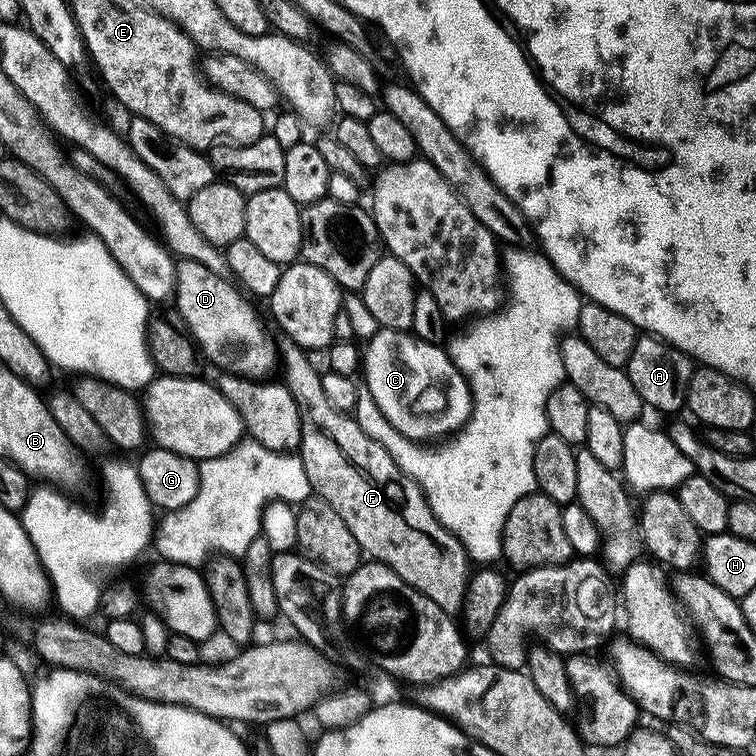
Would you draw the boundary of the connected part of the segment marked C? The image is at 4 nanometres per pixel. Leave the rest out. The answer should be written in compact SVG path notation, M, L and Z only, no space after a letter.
M393 328L377 330L362 352L363 376L368 383L365 384L366 391L374 398L378 410L382 410L385 418L404 436L424 438L427 432L436 432L443 424L448 434L455 433L463 428L472 412L472 393L451 356L441 345L422 342L408 332L395 332Z

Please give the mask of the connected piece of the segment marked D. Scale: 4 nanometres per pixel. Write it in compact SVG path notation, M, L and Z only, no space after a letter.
M180 260L176 266L174 301L180 307L187 331L207 363L209 360L214 367L220 368L216 370L229 376L263 381L271 377L268 375L276 366L278 368L278 344L276 348L273 329L264 325L263 318L251 304L253 301L231 279L224 279L228 278L219 272L211 272L198 262Z

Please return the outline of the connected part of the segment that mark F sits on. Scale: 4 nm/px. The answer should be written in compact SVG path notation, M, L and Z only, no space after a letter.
M291 342L285 345L285 348L284 345L282 348L282 366L285 366L287 371L282 380L298 402L302 413L304 437L300 440L298 455L306 466L306 478L310 478L313 493L330 502L330 506L334 506L334 510L342 514L342 522L346 522L346 526L350 526L350 534L358 538L358 546L365 557L371 558L375 563L385 564L390 570L397 572L407 584L430 597L442 611L449 614L459 613L464 607L464 591L468 589L470 575L470 557L464 551L459 538L452 535L446 526L442 526L442 522L438 522L434 510L430 510L423 490L400 469L392 456L381 455L381 460L377 464L366 465L364 472L348 457L344 440L367 441L366 430L358 426L355 415L340 412L330 406L330 398L326 398L326 390L322 390L322 375L319 371L316 372L315 366L308 361L309 353Z

